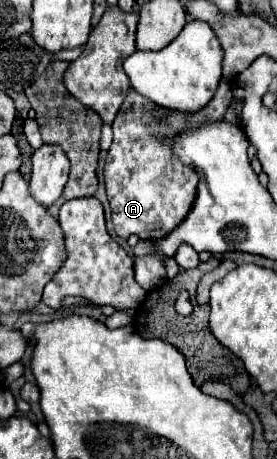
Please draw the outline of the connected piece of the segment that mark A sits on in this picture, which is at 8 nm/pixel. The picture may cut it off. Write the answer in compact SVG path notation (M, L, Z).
M131 88L113 122L113 144L105 158L103 176L115 234L125 240L131 234L141 240L161 240L169 236L185 220L195 202L199 176L193 168L173 160L169 148L151 136L149 120L153 116L173 116L173 112L155 106Z

